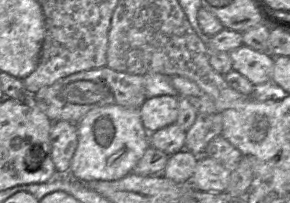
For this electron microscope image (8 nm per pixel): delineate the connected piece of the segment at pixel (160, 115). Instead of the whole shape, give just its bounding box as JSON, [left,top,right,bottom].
[139,95,178,133]

